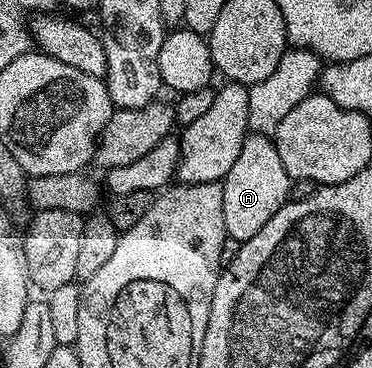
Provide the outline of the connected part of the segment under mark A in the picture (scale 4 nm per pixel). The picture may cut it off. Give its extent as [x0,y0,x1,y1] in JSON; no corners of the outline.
[221,134,292,241]

